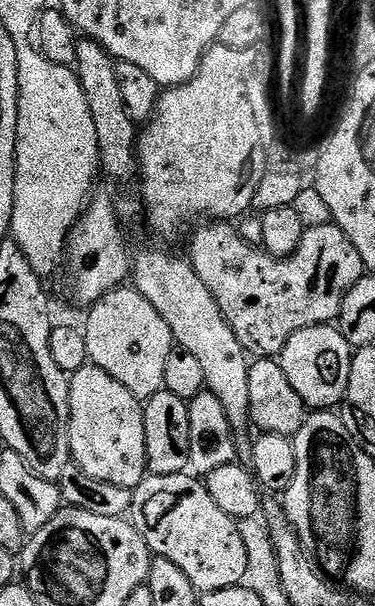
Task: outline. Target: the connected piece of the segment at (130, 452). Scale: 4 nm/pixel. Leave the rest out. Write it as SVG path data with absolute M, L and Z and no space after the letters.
M91 363L71 374L70 451L74 464L93 479L115 483L118 487L137 489L149 476L146 459L146 427L141 398L136 397L118 379L110 379Z

